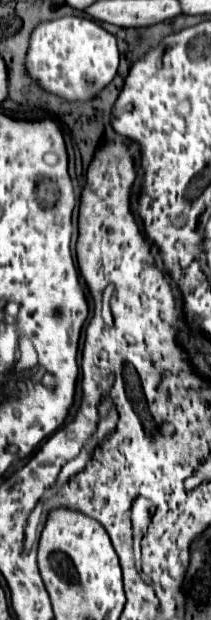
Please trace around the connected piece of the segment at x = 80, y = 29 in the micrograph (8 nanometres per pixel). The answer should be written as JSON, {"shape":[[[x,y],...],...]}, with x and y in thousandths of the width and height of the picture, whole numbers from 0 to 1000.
{"shape":[[[299,26],[213,32],[185,35],[147,52],[118,110],[185,142],[327,165],[431,165],[555,119],[555,65],[431,29]]]}

